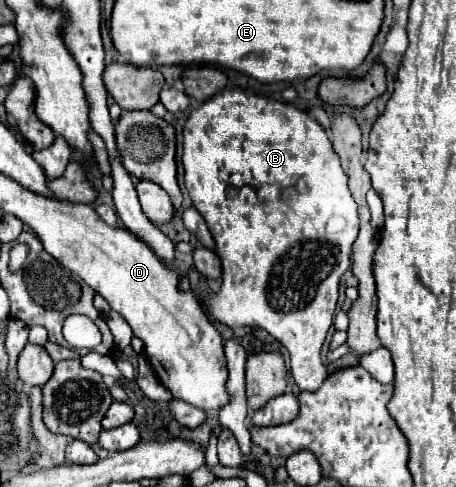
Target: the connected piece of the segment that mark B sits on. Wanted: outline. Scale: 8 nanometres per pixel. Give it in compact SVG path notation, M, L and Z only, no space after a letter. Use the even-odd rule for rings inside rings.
M225 88L223 92L215 94L211 100L199 104L187 118L187 124L183 128L183 138L185 138L185 142L183 142L185 186L189 190L193 206L205 218L205 222L211 230L211 236L217 240L217 250L219 250L219 256L223 260L223 286L221 286L221 290L212 294L195 292L198 295L197 298L205 304L205 308L213 320L217 320L229 328L253 324L253 326L261 326L263 330L267 330L273 338L277 338L289 350L291 374L293 374L297 386L301 390L311 390L311 392L317 390L327 378L327 370L321 362L321 344L323 344L325 334L327 334L331 320L333 320L341 276L351 268L351 246L353 246L357 232L359 232L357 204L351 196L349 178L347 178L347 172L341 168L339 154L333 150L333 144L331 144L325 128L317 120L313 120L305 110L299 110L297 106L287 104L287 102L277 102L273 98L247 94L239 88L235 88L235 90Z

